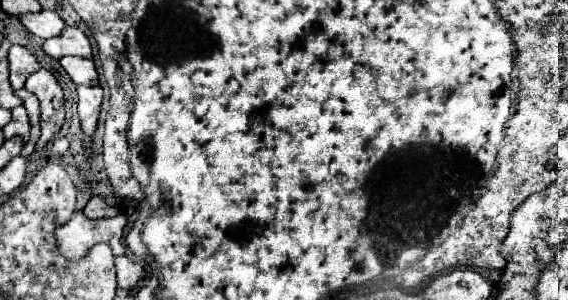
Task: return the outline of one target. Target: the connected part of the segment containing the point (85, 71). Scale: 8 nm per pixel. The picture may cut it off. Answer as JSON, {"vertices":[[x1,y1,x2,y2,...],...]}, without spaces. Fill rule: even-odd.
{"vertices":[[63,56,59,62,75,84,99,84,93,60,79,56]]}

